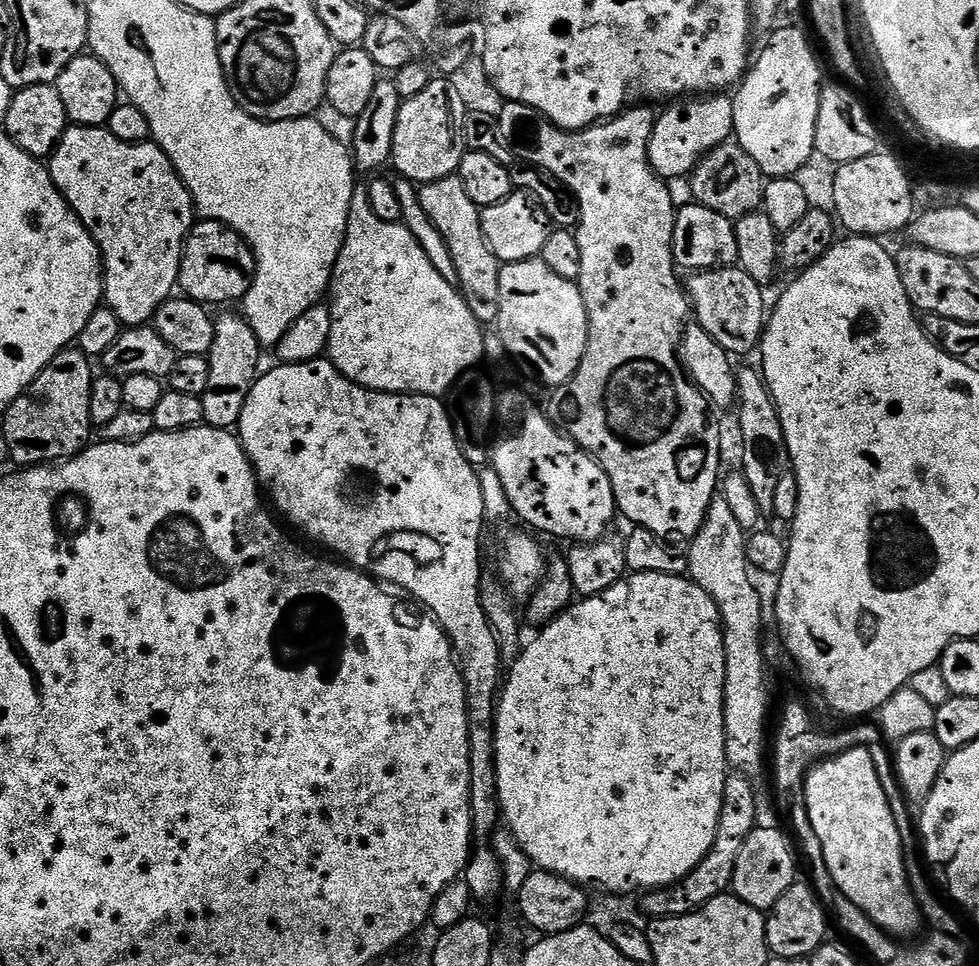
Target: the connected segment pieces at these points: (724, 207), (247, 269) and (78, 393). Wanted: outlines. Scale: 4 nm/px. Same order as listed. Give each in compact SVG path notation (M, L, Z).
M729 142L710 150L696 163L696 169L690 177L692 183L691 199L695 203L722 214L727 220L741 220L746 214L761 211L764 202L764 171L746 154L742 145Z
M200 220L199 222L193 223L191 232L188 233L187 238L184 240L184 253L182 254L182 258L180 259L180 278L178 281L178 288L181 293L187 299L197 300L199 304L205 306L213 306L212 304L228 304L224 306L232 306L232 303L243 301L245 294L252 288L252 279L254 278L254 274L256 273L256 259L254 258L254 254L250 250L250 246L243 240L240 235L238 235L233 228L228 228L224 224L220 224L217 220Z
M79 347L65 348L9 406L8 413L2 417L2 431L6 434L6 446L13 463L17 466L47 466L70 460L84 451L90 440L88 415L94 379L92 364Z

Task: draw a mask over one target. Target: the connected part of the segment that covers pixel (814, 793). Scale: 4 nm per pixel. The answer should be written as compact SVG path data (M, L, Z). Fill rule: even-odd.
M850 747L840 751L835 754L821 759L819 762L811 769L807 769L806 775L802 781L802 793L804 792L804 797L802 797L802 803L804 805L804 811L806 813L806 821L812 827L812 832L816 835L815 843L818 847L824 851L824 858L822 861L823 867L828 867L828 876L830 879L836 883L836 892L839 895L846 897L850 902L854 902L854 906L858 906L858 910L862 910L865 914L875 923L881 930L887 933L893 938L908 938L913 934L911 932L916 932L922 928L922 917L920 914L920 905L916 902L916 896L912 893L912 885L910 883L910 871L904 865L904 840L902 837L902 829L898 826L898 822L894 822L894 813L890 811L890 802L886 798L886 790L882 790L882 782L878 778L878 770L874 770L874 758L870 758L868 749Z

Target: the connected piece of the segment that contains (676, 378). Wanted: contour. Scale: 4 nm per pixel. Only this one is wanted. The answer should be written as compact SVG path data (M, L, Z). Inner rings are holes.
M511 102L505 103L504 109L500 114L500 125L502 126L502 138L506 138L506 142L510 146L513 157L521 164L533 164L538 166L542 170L550 170L550 174L554 174L554 178L558 178L565 184L574 195L576 195L576 201L580 207L580 222L576 225L574 231L576 237L578 238L578 246L582 250L582 274L578 281L580 286L580 293L582 294L582 302L586 306L586 314L588 315L588 341L586 342L586 354L582 354L582 362L578 366L578 370L570 380L567 380L561 388L555 389L551 393L552 396L552 412L550 408L550 419L557 428L566 436L570 436L576 445L581 448L587 456L592 456L597 462L598 466L602 466L602 470L606 470L606 474L610 478L610 486L614 486L614 494L616 495L616 506L617 509L629 520L629 525L645 528L650 530L650 534L657 536L659 540L667 542L669 545L677 546L676 544L681 544L681 546L687 545L693 540L698 534L698 530L702 526L702 522L706 518L706 514L710 510L712 501L717 499L718 496L718 485L722 480L722 471L720 472L720 432L715 428L714 425L708 421L708 412L710 413L710 405L708 400L700 393L698 386L692 381L692 377L688 375L680 354L680 341L684 339L684 330L686 325L690 320L690 301L688 298L688 293L686 291L685 285L682 280L679 280L676 275L678 275L678 269L676 266L676 261L672 259L672 235L674 234L674 222L676 221L676 213L678 211L677 205L672 205L672 192L669 185L663 180L663 178L653 170L648 161L648 147L650 146L650 138L652 137L652 131L656 125L657 113L655 111L651 112L651 107L648 106L632 106L627 110L620 113L618 116L612 117L610 120L603 121L598 124L592 125L591 128L584 128L580 132L565 132L564 129L559 128L556 124L551 124L545 116L543 116L538 110L534 110L530 106L525 104L514 104Z

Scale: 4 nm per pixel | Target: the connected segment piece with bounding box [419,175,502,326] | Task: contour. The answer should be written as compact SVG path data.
M459 175L425 184L419 193L422 210L430 214L430 222L434 222L438 234L442 234L450 250L450 258L454 258L454 270L458 270L458 287L464 295L466 306L470 306L470 314L474 314L481 325L495 325L498 318L498 278L502 265L482 234L482 209L470 202L470 194L466 194L466 186L462 186Z

